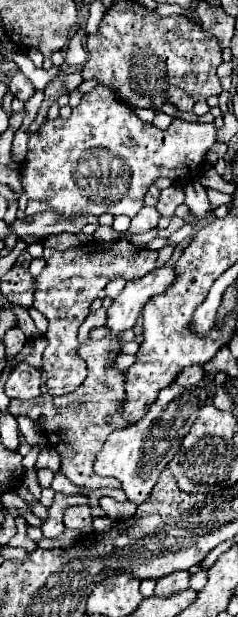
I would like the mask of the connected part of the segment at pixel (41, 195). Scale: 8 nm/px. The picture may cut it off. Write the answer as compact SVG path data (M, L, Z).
M99 84L91 92L83 94L81 104L73 108L71 116L67 120L47 120L41 124L41 128L29 136L29 152L23 162L21 170L21 186L27 196L27 210L25 214L39 214L45 210L59 212L63 216L73 214L125 214L133 218L143 206L145 206L145 194L147 188L157 178L191 178L199 174L203 166L203 158L207 150L217 140L213 124L201 124L201 122L185 122L185 120L173 120L173 124L167 130L157 130L153 124L143 122L137 118L137 114L125 106L119 104L113 96L113 92Z

